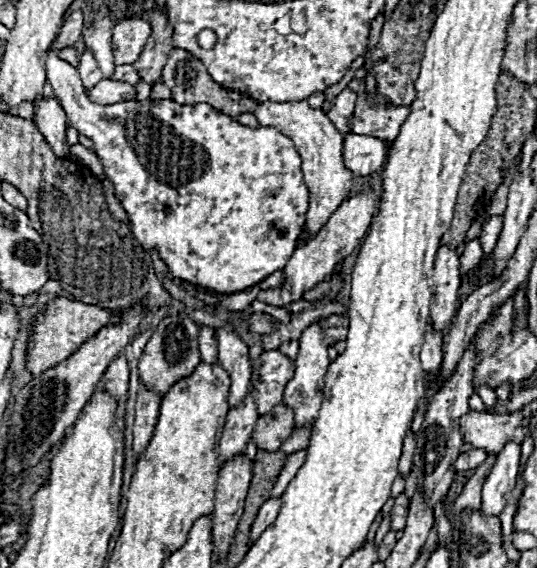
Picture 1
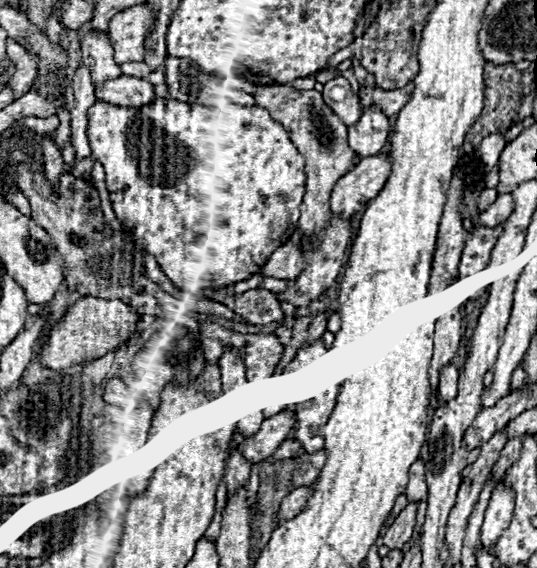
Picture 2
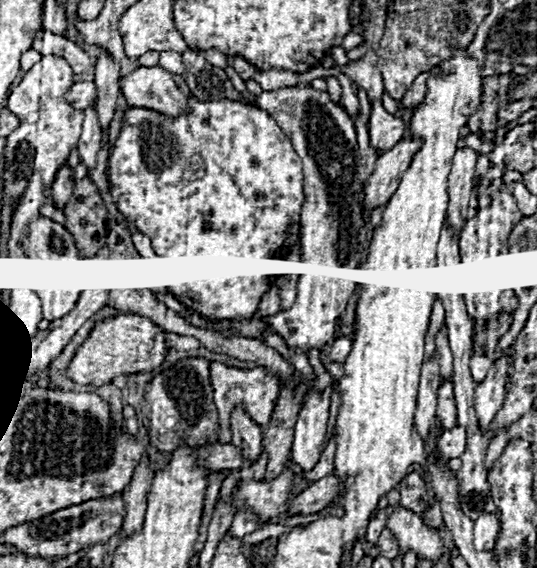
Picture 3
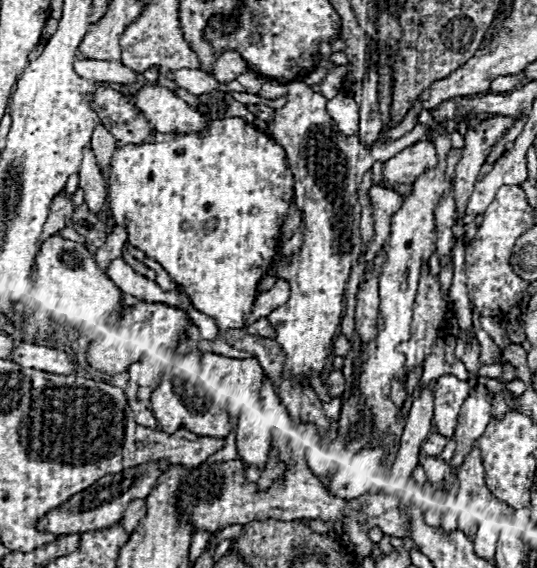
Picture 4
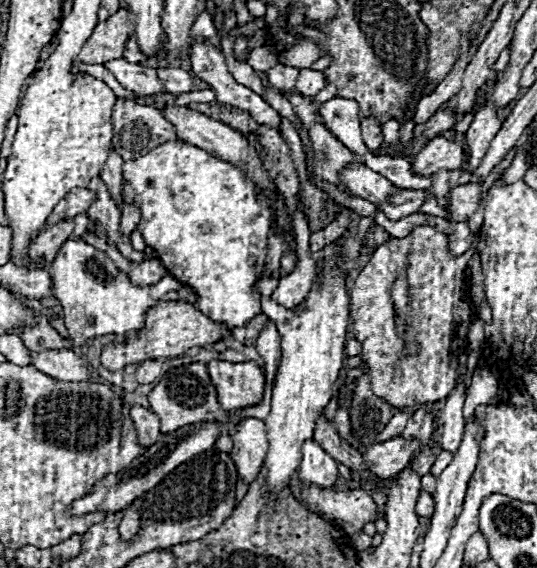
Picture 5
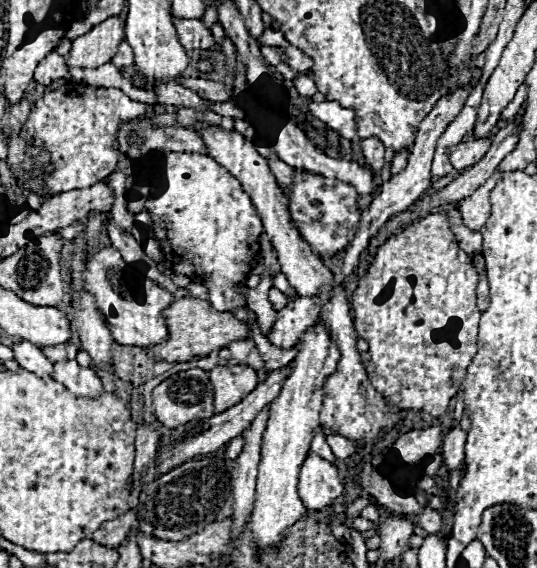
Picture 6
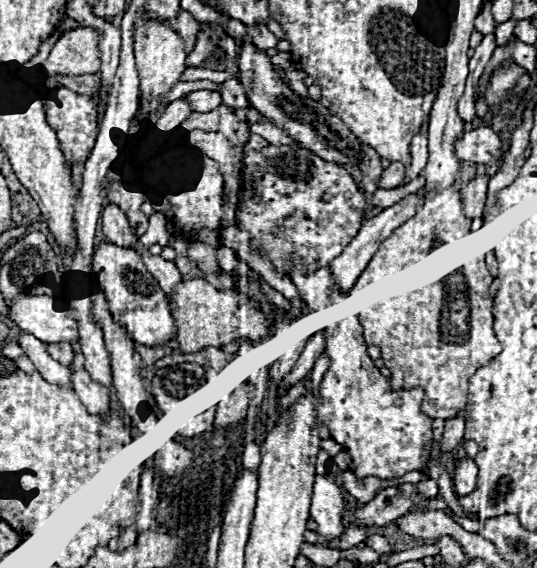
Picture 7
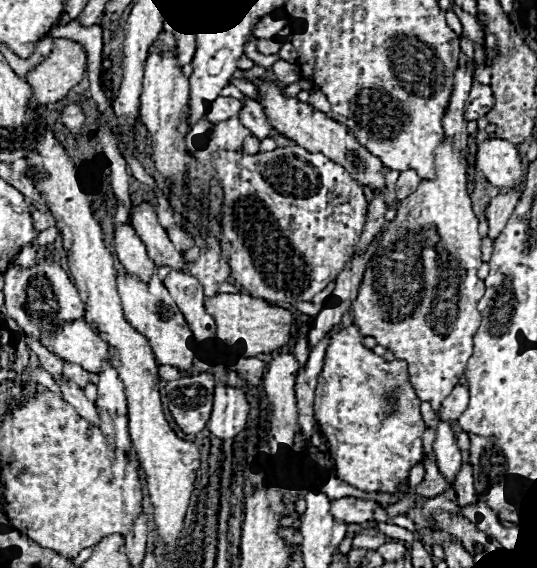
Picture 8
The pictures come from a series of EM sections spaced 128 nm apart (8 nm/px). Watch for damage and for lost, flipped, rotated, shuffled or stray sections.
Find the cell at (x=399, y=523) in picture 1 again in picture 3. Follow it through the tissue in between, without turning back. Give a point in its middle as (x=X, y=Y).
(x=389, y=548)

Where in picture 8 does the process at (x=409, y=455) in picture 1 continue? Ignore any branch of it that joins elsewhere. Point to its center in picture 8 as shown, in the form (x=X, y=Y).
(x=457, y=558)

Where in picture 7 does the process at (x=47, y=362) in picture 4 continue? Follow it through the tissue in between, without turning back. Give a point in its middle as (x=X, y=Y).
(x=93, y=396)

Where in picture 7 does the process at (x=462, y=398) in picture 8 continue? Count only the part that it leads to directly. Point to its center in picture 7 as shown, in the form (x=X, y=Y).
(x=455, y=429)

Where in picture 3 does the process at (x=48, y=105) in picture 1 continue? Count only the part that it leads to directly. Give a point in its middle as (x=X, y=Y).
(x=62, y=187)

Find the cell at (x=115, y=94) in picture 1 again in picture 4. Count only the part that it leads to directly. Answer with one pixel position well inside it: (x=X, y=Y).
(x=168, y=115)

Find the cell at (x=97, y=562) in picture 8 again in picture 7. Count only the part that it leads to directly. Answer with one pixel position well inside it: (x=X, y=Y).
(x=121, y=542)

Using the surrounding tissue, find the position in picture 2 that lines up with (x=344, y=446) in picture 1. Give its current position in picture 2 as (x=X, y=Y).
(x=352, y=451)

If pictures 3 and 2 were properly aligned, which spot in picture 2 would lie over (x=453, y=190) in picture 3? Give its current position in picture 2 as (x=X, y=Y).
(x=452, y=194)

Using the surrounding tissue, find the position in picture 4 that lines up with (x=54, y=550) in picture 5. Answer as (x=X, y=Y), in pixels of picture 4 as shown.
(x=59, y=552)

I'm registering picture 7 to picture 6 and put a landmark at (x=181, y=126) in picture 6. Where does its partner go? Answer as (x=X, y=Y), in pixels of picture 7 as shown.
(x=175, y=117)

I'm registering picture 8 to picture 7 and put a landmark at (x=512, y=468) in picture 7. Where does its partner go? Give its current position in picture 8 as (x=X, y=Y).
(x=503, y=456)

